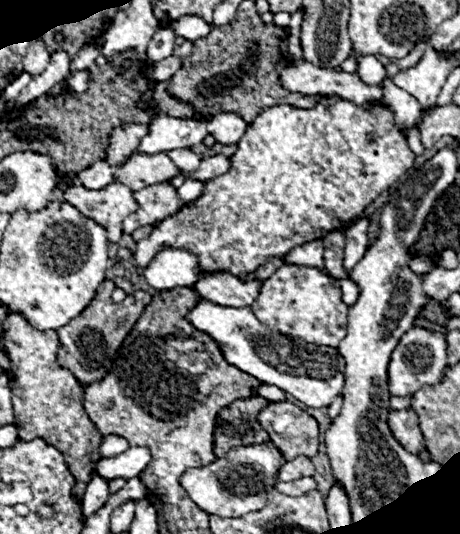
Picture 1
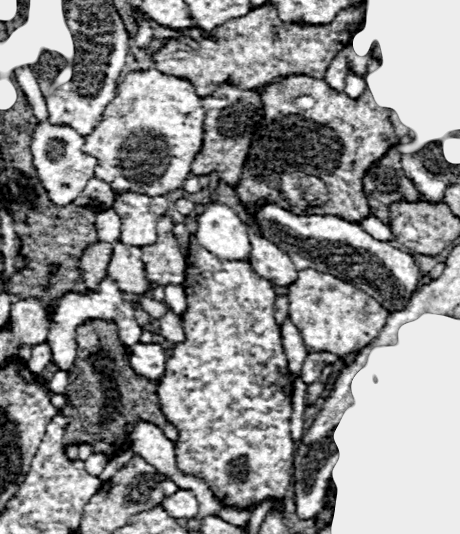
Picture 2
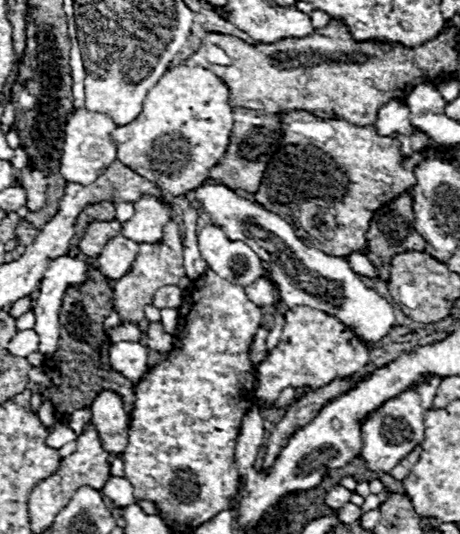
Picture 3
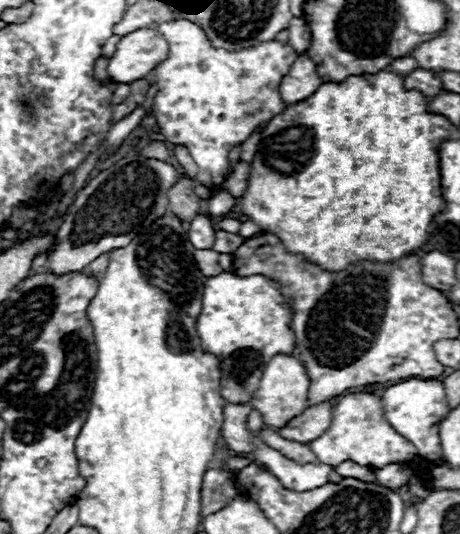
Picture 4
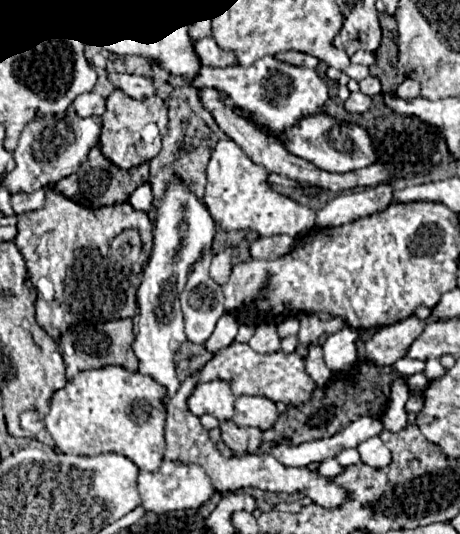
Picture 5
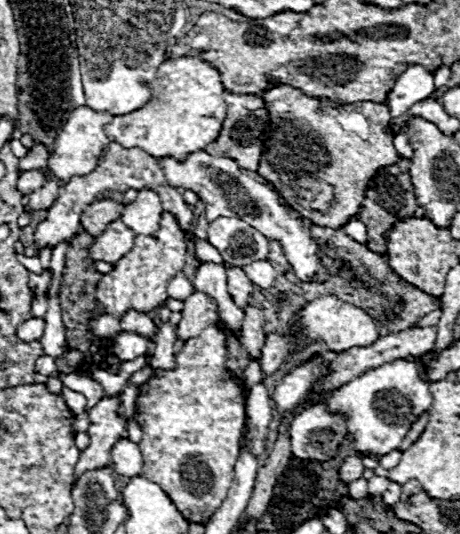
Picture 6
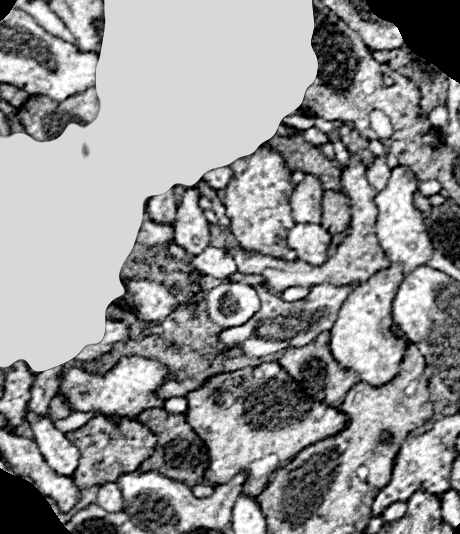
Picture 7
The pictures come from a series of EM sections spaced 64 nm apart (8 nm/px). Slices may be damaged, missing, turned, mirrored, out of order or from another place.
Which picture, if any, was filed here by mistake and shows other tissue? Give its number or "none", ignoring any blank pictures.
4

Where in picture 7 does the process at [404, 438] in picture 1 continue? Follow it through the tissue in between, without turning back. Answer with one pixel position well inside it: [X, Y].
[18, 379]

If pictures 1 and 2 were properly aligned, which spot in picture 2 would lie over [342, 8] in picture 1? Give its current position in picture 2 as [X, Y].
[121, 523]

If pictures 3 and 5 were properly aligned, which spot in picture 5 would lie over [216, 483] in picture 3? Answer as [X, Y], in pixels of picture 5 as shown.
[407, 215]

